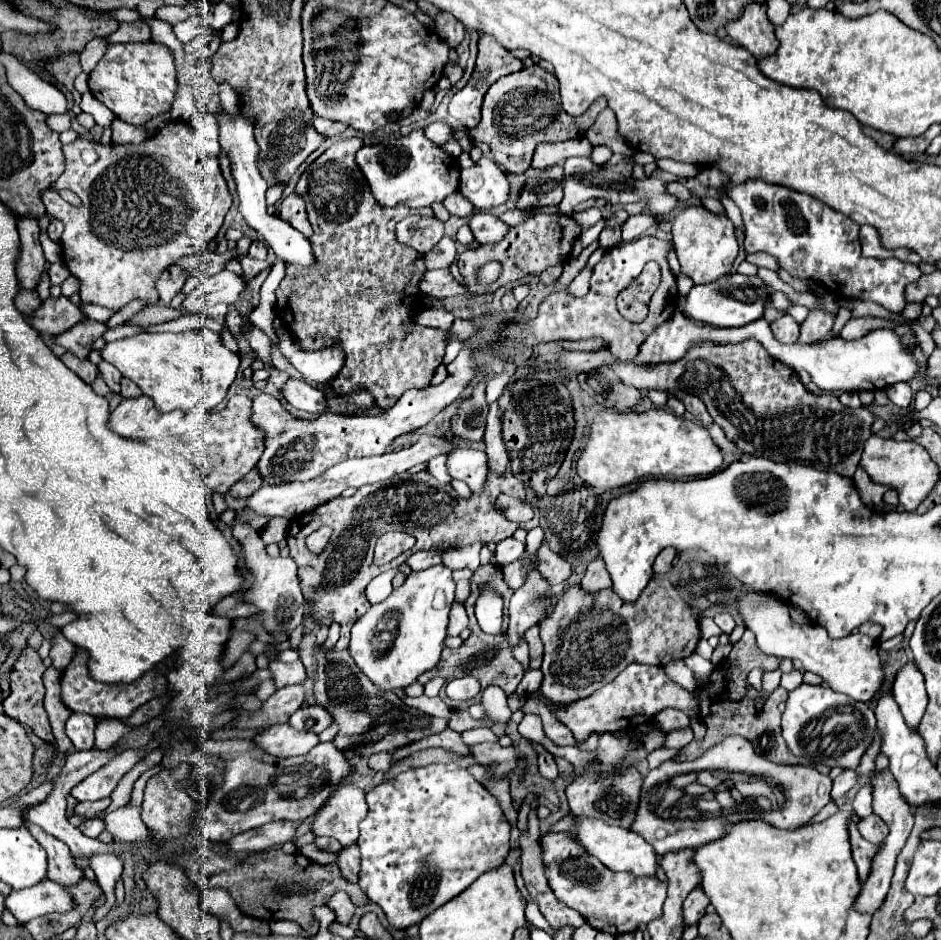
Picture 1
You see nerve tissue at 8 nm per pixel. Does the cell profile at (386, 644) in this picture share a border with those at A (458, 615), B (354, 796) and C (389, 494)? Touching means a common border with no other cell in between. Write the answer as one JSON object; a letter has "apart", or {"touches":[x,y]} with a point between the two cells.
{"A":{"touches":[447,618]},"B":"apart","C":{"touches":[354,624]}}

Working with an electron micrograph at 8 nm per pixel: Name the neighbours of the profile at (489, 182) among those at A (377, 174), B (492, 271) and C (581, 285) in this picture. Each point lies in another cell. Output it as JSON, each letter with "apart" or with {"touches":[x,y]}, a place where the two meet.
{"A":{"touches":[459,179]},"B":"apart","C":"apart"}

